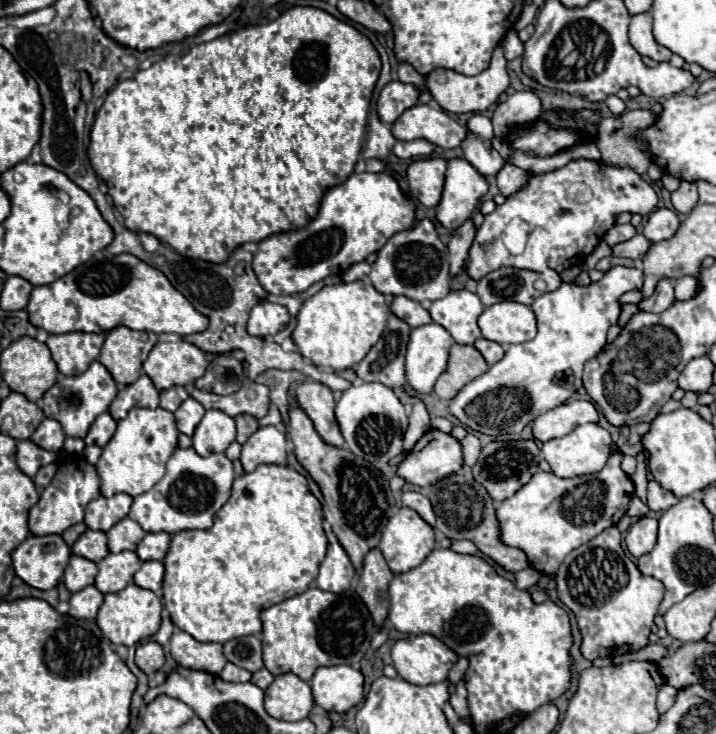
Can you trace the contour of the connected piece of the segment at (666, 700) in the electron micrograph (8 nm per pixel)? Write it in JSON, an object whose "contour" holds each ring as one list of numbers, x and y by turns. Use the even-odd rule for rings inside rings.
{"contour":[[668,683,660,687,660,693,658,693,658,713,660,713,660,715,666,713,666,711,674,705,676,695,678,695,678,689,676,689,676,687,672,687,672,685,668,685]]}

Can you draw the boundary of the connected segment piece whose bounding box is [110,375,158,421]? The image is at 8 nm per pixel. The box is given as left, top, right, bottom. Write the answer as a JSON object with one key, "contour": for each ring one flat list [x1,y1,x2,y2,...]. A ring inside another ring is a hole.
{"contour":[[142,375,136,383,122,387,118,391,118,397,110,405,110,413,112,417,116,417,116,421,120,421,128,415,132,407,158,407,158,389,152,385,148,375]]}

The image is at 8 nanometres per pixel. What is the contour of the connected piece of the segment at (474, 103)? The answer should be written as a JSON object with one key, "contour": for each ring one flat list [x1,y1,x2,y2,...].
{"contour":[[500,47,494,51,490,67,486,71,482,71,480,75,468,77,468,75,452,71,452,69,434,69,432,73,426,75,426,87,432,93,434,101,444,111,452,111,452,113,482,113,498,101,498,97,508,89,508,85,510,85,510,77,508,77,506,59,504,59,504,53]]}

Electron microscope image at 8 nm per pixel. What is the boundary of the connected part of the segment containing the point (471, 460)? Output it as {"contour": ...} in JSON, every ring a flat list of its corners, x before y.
{"contour":[[468,433,468,435,460,441,460,445,462,445,462,451,464,451,464,463,472,467,472,465,478,461,478,455,480,455,480,449,482,449,478,437,472,435,472,433]]}

